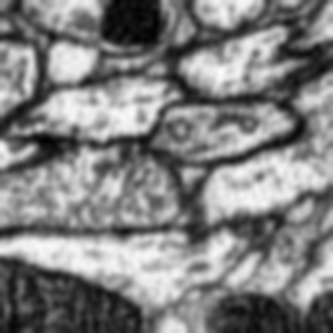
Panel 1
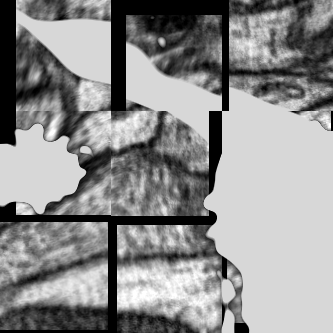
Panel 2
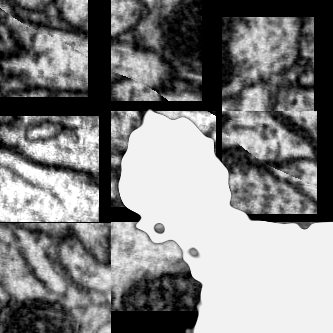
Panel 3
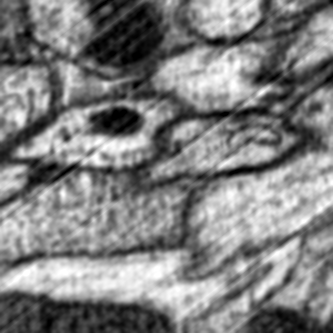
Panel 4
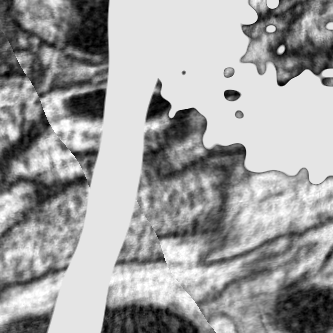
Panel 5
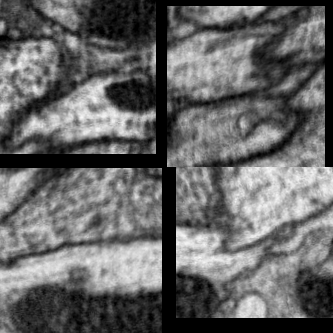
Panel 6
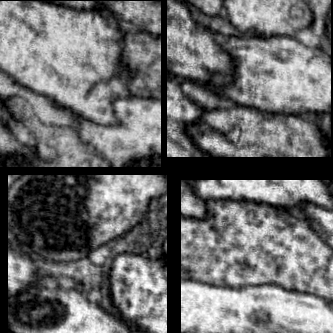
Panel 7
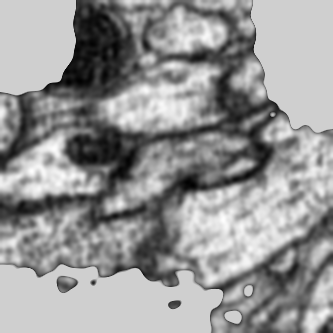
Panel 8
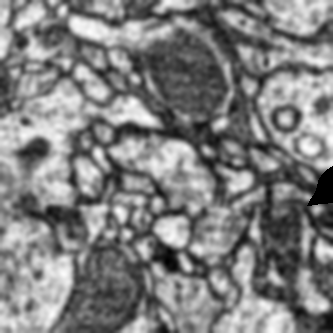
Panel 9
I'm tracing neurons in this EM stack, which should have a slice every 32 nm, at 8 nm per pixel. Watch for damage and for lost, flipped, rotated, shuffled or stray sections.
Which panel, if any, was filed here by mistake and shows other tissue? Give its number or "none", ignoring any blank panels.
9

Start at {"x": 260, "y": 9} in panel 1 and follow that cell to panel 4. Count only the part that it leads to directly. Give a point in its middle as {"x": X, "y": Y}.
{"x": 220, "y": 16}

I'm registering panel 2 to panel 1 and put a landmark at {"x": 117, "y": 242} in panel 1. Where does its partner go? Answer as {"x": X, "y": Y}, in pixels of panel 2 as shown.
{"x": 169, "y": 267}

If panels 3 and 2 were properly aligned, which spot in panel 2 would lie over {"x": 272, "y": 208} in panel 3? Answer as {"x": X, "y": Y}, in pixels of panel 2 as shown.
{"x": 25, "y": 246}

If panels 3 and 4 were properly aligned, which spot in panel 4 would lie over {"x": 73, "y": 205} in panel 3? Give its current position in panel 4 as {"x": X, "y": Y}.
{"x": 232, "y": 208}

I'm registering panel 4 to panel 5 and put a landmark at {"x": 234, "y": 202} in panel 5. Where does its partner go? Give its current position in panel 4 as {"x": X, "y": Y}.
{"x": 191, "y": 222}

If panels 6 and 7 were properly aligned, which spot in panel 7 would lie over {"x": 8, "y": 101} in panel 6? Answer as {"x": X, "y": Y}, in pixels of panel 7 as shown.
{"x": 159, "y": 325}

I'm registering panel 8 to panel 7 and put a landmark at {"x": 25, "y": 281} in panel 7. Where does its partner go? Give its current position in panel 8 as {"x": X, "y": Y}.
{"x": 109, "y": 117}

